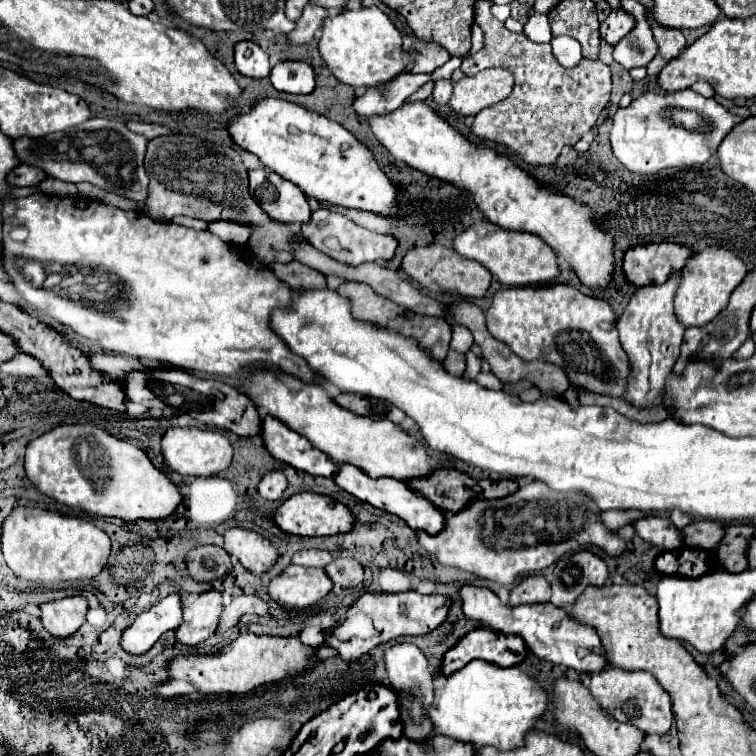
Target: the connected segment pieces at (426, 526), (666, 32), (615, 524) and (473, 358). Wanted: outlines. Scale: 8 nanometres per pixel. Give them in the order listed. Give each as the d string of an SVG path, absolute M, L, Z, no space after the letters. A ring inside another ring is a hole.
M343 463L339 467L339 471L331 477L341 489L345 489L347 493L355 495L357 499L361 501L367 501L371 503L373 507L379 507L379 509L385 509L397 517L401 517L411 529L423 529L431 535L435 535L441 527L443 527L443 513L427 499L423 499L421 495L417 495L415 491L411 491L403 481L399 479L391 479L391 477L381 477L381 479L373 479L369 477L365 471L361 471L359 467L353 467L353 465L347 465Z
M645 9L645 17L651 25L653 37L657 41L657 55L653 57L653 61L647 65L647 77L657 77L659 71L665 67L665 63L669 63L673 57L679 55L679 51L685 47L685 37L679 29L673 27L663 27L657 23L657 19L653 17L651 9Z
M601 511L601 521L605 525L609 525L611 531L617 531L623 525L627 525L633 519L639 519L643 515L647 515L647 513L639 513L639 511Z
M469 351L465 356L467 368L465 370L465 373L463 374L463 377L467 377L467 379L475 379L481 371L482 360L477 357L472 351Z

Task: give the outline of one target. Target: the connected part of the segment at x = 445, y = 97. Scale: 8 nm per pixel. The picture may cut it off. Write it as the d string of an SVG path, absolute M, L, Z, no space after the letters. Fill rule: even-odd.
M441 79L441 81L435 81L435 89L433 89L433 99L437 105L447 105L449 103L449 97L451 97L451 81L447 79Z

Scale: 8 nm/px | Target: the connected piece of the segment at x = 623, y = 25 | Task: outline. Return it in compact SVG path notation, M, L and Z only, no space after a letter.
M611 9L609 17L601 23L601 37L615 45L621 37L625 37L631 29L635 27L635 19L633 15L625 13L623 9Z

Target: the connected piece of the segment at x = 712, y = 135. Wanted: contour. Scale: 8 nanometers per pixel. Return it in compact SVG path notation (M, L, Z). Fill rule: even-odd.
M683 89L673 93L651 93L645 91L637 99L633 99L627 107L619 107L613 113L613 127L609 133L611 147L615 157L635 173L657 173L668 168L686 169L691 165L701 165L709 161L709 157L717 151L723 137L737 125L741 117L731 115L723 109L715 99L705 99L703 95ZM669 107L683 107L689 111L697 111L707 123L707 131L687 131L681 125L673 125L671 119L665 115Z

